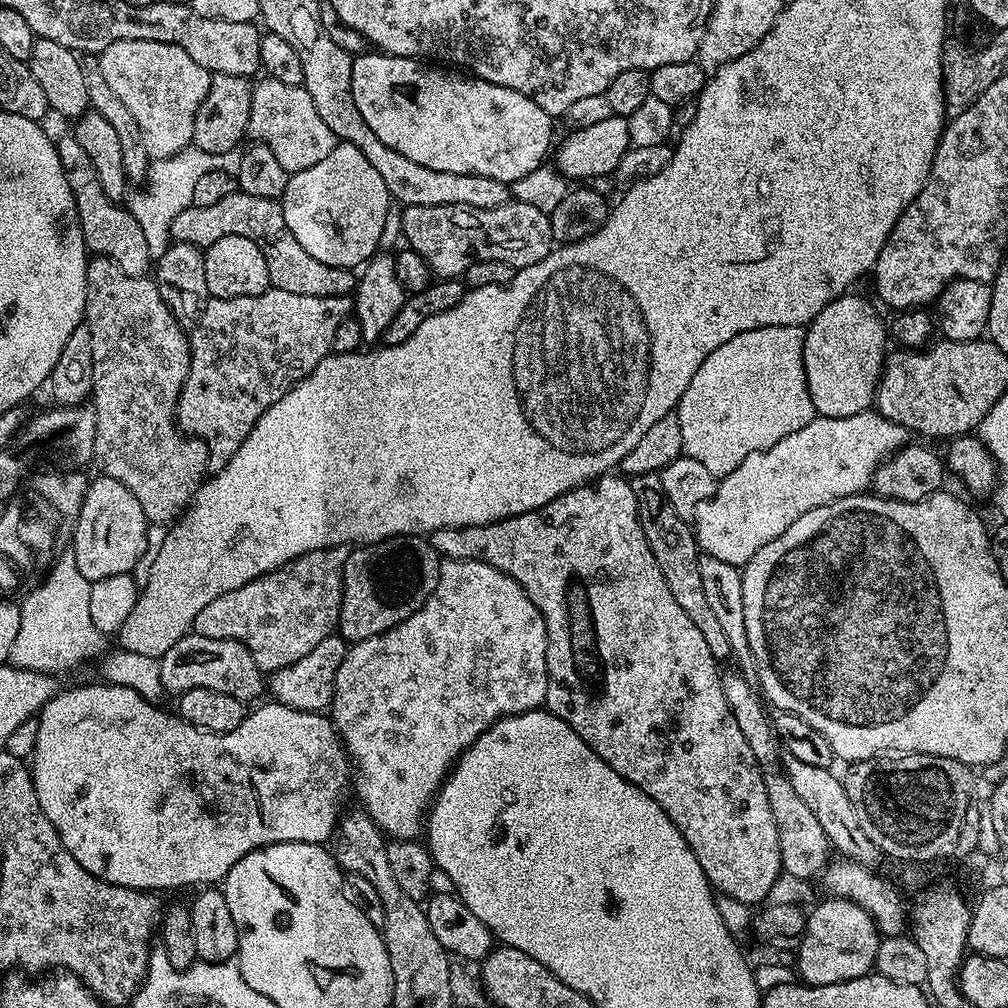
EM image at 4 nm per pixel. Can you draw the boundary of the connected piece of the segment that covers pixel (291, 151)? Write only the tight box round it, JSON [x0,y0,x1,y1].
[247,76,338,174]

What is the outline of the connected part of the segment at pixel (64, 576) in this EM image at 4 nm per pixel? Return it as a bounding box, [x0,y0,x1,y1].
[12,550,102,674]

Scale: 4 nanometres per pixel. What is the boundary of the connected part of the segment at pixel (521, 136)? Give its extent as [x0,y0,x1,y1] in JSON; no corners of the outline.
[352,50,553,186]

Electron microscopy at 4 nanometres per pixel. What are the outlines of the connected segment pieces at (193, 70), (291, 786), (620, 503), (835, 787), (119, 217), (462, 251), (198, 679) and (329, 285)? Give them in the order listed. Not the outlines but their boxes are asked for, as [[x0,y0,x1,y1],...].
[[98,40,214,160],[30,682,350,890],[430,474,782,906],[782,755,882,865],[56,135,153,276],[400,198,554,278],[161,634,266,702],[168,190,358,298]]

